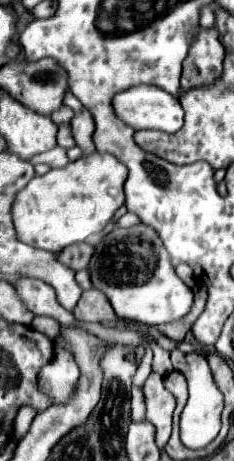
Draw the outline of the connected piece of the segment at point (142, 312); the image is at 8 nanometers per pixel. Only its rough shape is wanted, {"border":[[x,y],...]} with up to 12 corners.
{"border":[[146,224],[96,246],[94,288],[118,318],[182,320],[194,302]]}

